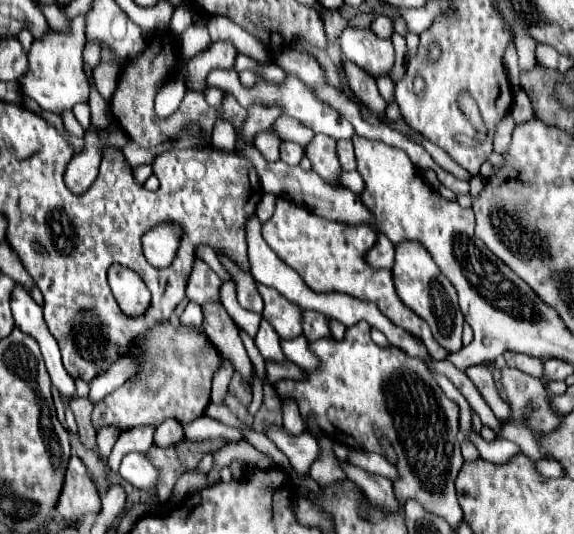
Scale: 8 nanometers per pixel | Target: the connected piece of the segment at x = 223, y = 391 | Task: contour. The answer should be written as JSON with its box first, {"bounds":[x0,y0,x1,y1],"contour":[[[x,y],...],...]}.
{"bounds":[211,355,233,403],"contour":[[[221,355],[221,365],[217,367],[217,373],[213,375],[213,393],[211,393],[211,401],[223,403],[223,397],[227,395],[227,385],[231,381],[233,375],[233,363]]]}

